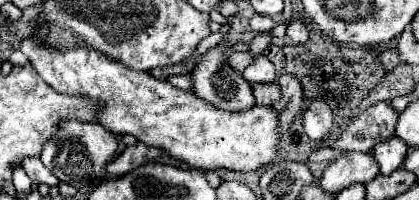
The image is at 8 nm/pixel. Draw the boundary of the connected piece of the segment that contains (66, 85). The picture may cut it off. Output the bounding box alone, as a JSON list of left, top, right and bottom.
[21,35,279,171]

